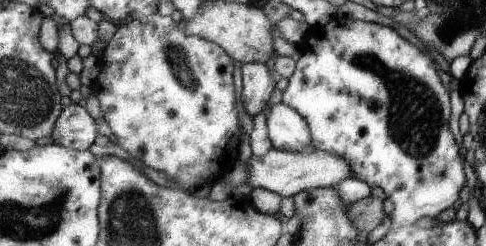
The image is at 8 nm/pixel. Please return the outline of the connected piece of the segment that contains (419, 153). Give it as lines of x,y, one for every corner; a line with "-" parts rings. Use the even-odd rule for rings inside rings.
333,16
327,25
319,25
310,27
306,33
307,39
302,45
302,56
297,60
296,68
289,78
289,86
283,91
283,101
303,116
303,119
310,126
311,139
313,140
313,148
325,150
329,154
341,154
343,158
347,158
347,162
351,162
351,168
354,173
352,178
359,178
363,182
367,182
369,187
378,186
385,191
385,195
395,204
392,212
392,219
388,221
390,230
401,228
405,224
415,224
419,218
429,216
436,218
447,208
451,208
459,199
461,188
465,186
465,168
463,168
463,160
459,154
459,146
457,140
449,128
449,116
451,116
451,102
449,102
449,90
441,84
439,72
437,72
437,64
433,62
433,56
427,56
425,52
421,52
419,48
413,46
409,40
405,40
405,33
397,28
389,26
381,26
373,22
365,22
363,20
355,20
349,16

